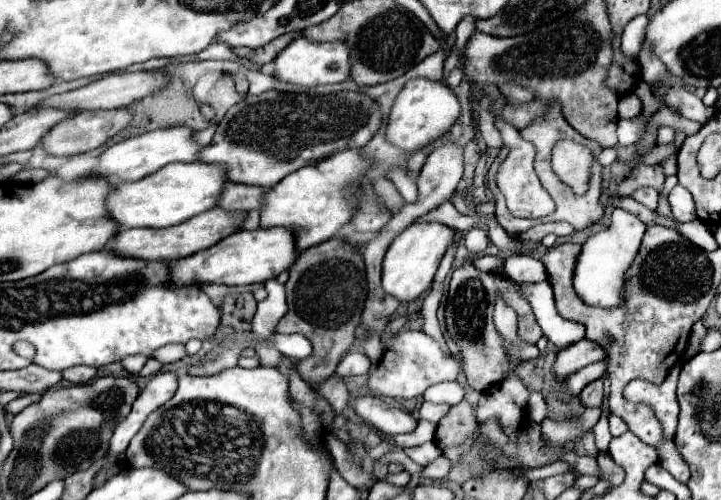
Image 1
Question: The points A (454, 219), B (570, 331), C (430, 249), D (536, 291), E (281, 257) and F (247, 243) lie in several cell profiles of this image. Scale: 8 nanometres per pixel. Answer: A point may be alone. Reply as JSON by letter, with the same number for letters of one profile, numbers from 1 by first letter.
{"A":1,"B":2,"C":3,"D":2,"E":4,"F":4}

